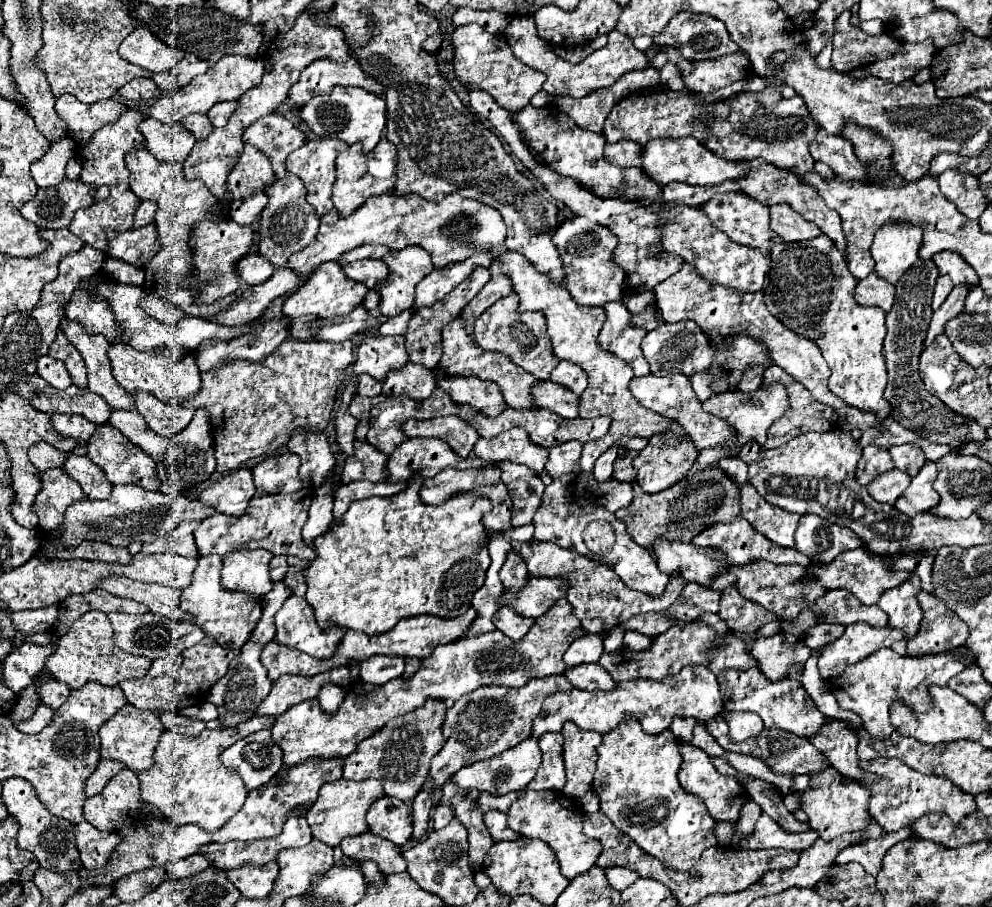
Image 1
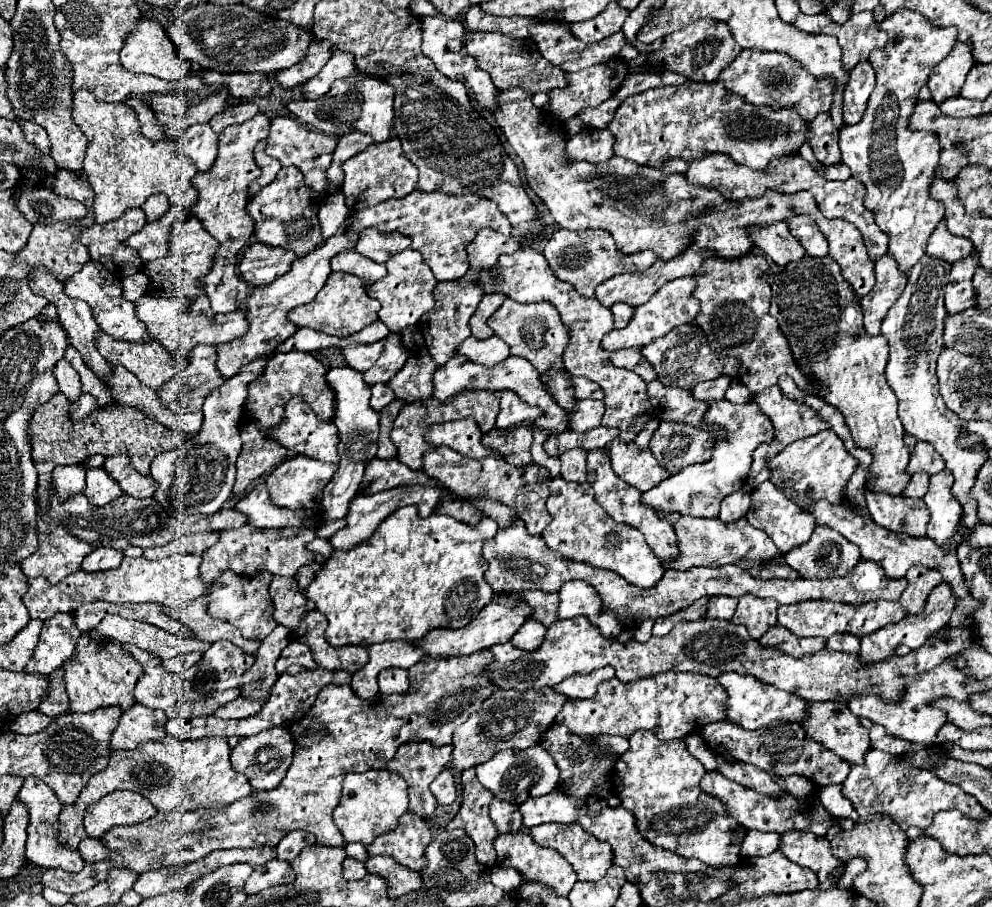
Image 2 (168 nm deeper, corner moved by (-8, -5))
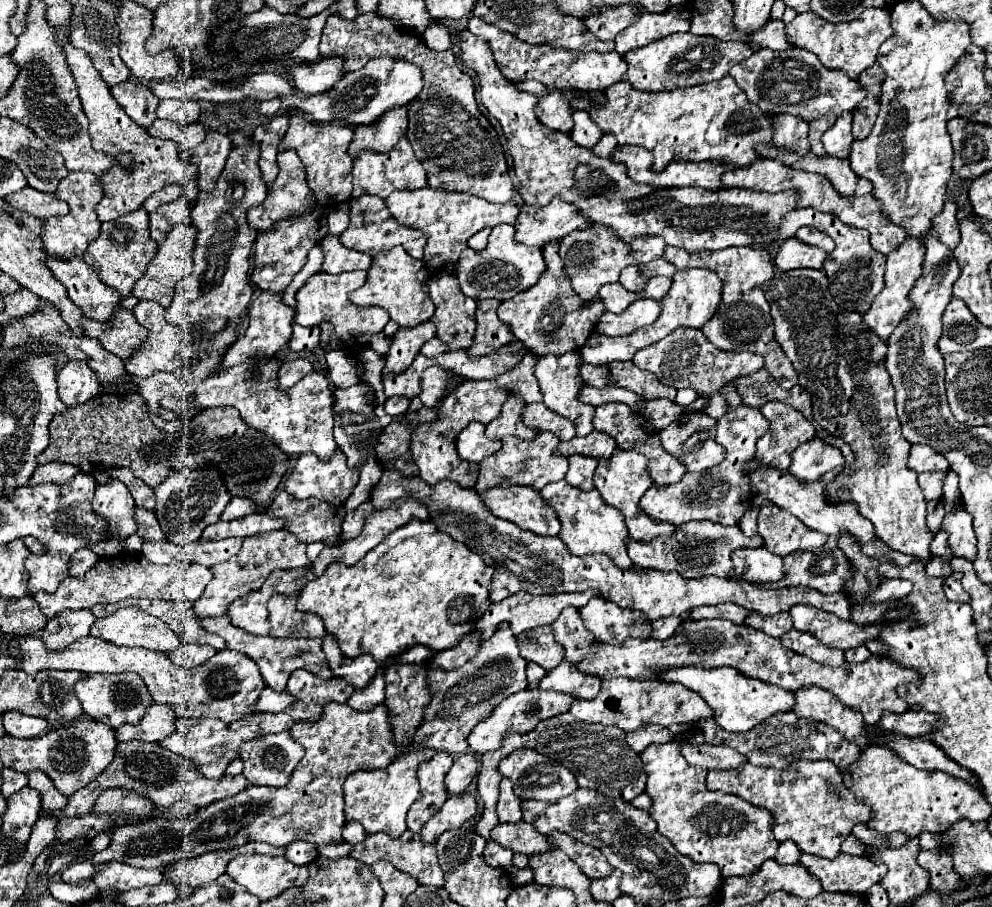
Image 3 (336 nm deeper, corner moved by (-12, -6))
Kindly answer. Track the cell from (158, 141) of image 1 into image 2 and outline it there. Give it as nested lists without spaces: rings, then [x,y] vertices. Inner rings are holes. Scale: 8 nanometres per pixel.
[[[130,97],[124,101],[126,105],[130,105],[134,111],[136,111],[136,119],[140,121],[140,129],[142,129],[142,135],[148,137],[148,139],[168,139],[164,133],[162,133],[162,125],[158,125],[158,119],[154,117],[154,113],[136,97]]]

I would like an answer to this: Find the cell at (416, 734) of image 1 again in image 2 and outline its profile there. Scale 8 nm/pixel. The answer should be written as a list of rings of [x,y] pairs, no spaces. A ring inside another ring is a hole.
[[[408,741],[406,745],[400,745],[396,757],[386,763],[386,771],[398,773],[408,783],[408,791],[410,791],[408,809],[412,813],[426,817],[436,811],[436,799],[430,793],[430,783],[440,775],[440,771],[450,763],[450,759],[452,759],[452,745],[436,747],[436,745],[430,745],[428,741]]]

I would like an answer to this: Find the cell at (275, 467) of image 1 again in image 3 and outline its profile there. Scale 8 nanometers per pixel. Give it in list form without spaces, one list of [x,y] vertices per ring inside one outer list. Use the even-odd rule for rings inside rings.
[[[336,450],[334,456],[326,462],[320,460],[316,454],[306,452],[296,460],[294,468],[290,470],[286,478],[286,492],[298,500],[318,498],[318,500],[330,502],[332,506],[342,506],[352,494],[356,484],[358,484],[358,470],[350,470],[350,466],[346,466],[346,456],[342,454],[342,450]]]

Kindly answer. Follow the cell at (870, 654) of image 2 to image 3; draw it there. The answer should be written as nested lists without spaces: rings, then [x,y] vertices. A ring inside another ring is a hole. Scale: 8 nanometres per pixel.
[[[952,572],[952,574],[946,578],[946,582],[944,582],[943,585],[944,594],[946,594],[946,596],[958,596],[958,600],[962,600],[962,602],[970,602],[968,594],[962,590],[960,576],[962,576],[962,572]]]

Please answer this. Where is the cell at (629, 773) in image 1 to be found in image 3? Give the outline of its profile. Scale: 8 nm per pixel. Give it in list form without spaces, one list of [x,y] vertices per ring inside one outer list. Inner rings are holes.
[[[672,740],[668,744],[662,744],[662,746],[660,744],[650,744],[640,754],[640,758],[642,758],[644,770],[648,774],[646,794],[650,794],[650,798],[654,800],[650,816],[658,822],[658,832],[662,836],[666,836],[682,856],[688,856],[694,862],[718,864],[724,878],[750,876],[750,874],[754,874],[754,870],[758,870],[758,866],[762,866],[762,862],[776,856],[776,850],[778,850],[780,844],[772,834],[772,824],[774,824],[772,814],[762,810],[760,806],[754,806],[754,804],[742,800],[742,798],[734,796],[734,794],[710,792],[706,788],[706,770],[690,766],[682,758],[676,740]]]

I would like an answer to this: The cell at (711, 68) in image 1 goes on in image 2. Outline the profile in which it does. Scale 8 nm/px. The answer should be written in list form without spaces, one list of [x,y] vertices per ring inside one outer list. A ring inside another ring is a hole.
[[[746,49],[718,75],[716,81],[722,81],[730,93],[742,97],[746,103],[770,105],[774,109],[794,107],[806,121],[812,121],[818,113],[828,111],[832,105],[834,81],[828,77],[824,79],[812,77],[798,65],[798,61],[792,61],[788,55],[782,53]]]

